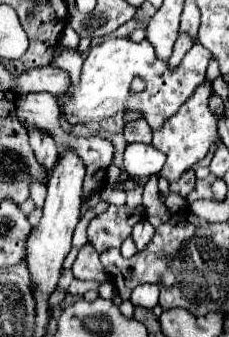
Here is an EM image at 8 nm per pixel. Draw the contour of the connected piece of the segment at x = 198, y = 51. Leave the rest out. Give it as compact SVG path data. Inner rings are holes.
M108 39L96 47L90 47L78 85L70 85L58 97L58 103L62 107L62 115L70 125L102 121L106 117L112 117L114 113L140 111L150 127L156 129L162 127L164 119L174 115L174 111L178 111L178 107L182 107L182 103L186 103L186 99L194 93L194 87L202 83L210 59L210 51L206 51L206 47L202 47L200 43L194 43L188 55L182 59L180 67L176 71L170 71L164 61L156 59L154 49L148 41L134 43L130 39ZM134 77L144 79L146 89L142 93L130 93L130 83Z

